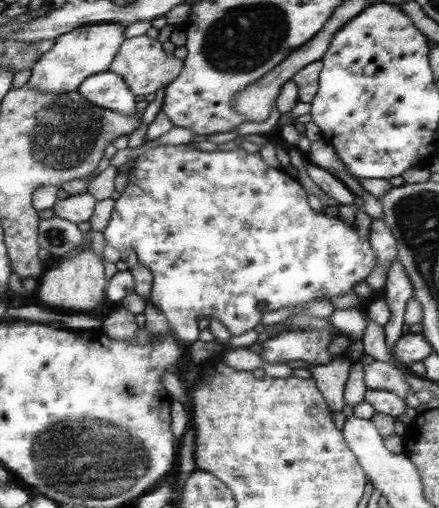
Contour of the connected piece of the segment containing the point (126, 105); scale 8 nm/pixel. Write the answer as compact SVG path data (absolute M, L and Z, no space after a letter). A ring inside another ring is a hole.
M107 71L87 78L78 92L97 107L105 107L121 115L136 115L136 95L124 77L114 72Z

